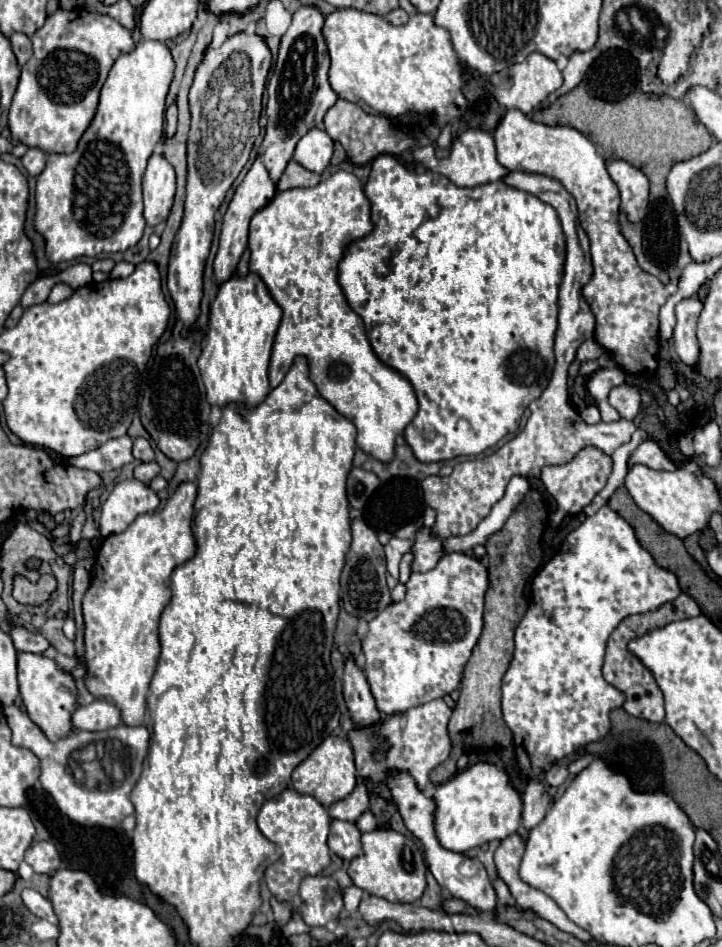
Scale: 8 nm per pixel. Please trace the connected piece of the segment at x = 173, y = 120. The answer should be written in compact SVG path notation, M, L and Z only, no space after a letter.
M171 104L167 108L167 120L165 120L165 136L167 138L173 138L175 136L175 130L177 130L177 106Z

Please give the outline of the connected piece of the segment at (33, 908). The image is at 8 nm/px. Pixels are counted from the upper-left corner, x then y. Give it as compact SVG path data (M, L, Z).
M27 888L27 890L21 892L21 900L23 900L25 908L27 908L31 914L35 914L37 918L47 918L51 924L57 924L57 922L59 922L57 916L55 916L55 912L53 912L51 902L49 902L47 898L43 898L39 892Z

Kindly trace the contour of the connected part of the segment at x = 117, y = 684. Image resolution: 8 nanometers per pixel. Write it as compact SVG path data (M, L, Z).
M183 482L167 504L157 514L137 516L125 532L111 534L103 540L97 562L91 572L91 586L83 596L83 620L85 620L85 686L93 696L101 696L121 710L125 726L145 724L145 696L149 690L151 676L159 658L159 634L157 624L163 608L171 600L171 572L177 564L187 562L195 554L195 538L191 532L193 502L197 486Z

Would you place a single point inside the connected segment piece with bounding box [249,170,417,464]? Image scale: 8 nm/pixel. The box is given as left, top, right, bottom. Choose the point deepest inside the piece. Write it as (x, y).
(296, 241)

